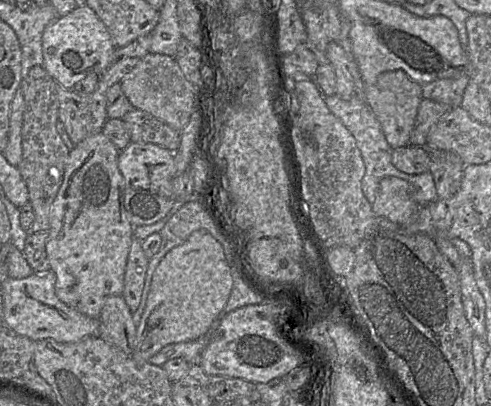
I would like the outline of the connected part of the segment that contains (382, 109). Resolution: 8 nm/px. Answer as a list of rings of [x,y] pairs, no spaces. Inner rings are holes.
[[[402,70],[381,73],[372,86],[365,87],[365,99],[380,124],[392,149],[408,145],[410,132],[422,99],[422,85],[411,80]]]

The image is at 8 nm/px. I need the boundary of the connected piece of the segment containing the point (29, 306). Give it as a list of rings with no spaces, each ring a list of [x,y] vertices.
[[[36,274],[14,279],[7,277],[2,284],[4,325],[33,341],[52,338],[57,342],[73,343],[100,335],[99,318],[88,317],[62,302],[55,293],[56,274]]]

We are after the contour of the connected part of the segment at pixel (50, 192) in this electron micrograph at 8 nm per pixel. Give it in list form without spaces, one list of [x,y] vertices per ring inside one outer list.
[[[36,65],[30,69],[26,79],[22,79],[20,87],[25,109],[22,123],[22,158],[17,167],[27,185],[29,202],[34,211],[34,221],[28,233],[37,233],[49,230],[50,207],[62,184],[70,149],[56,129],[59,109],[58,83],[42,65]]]

